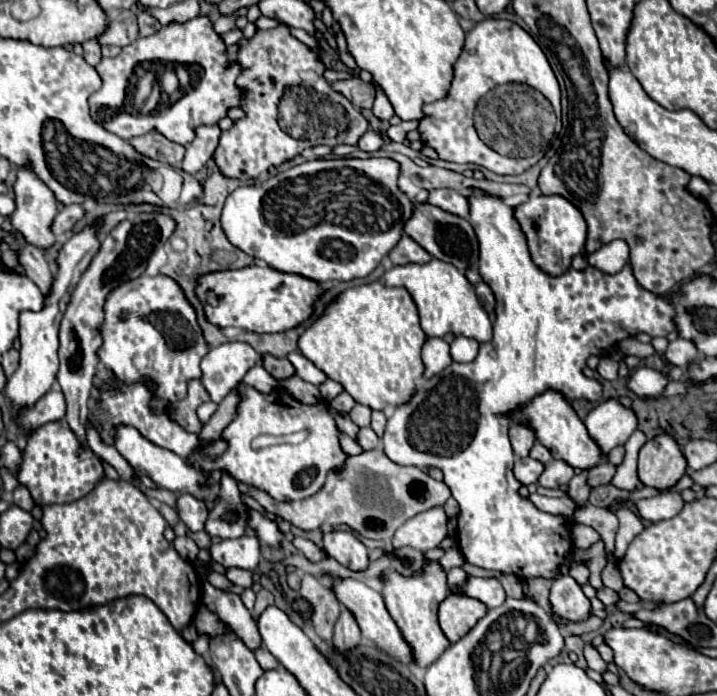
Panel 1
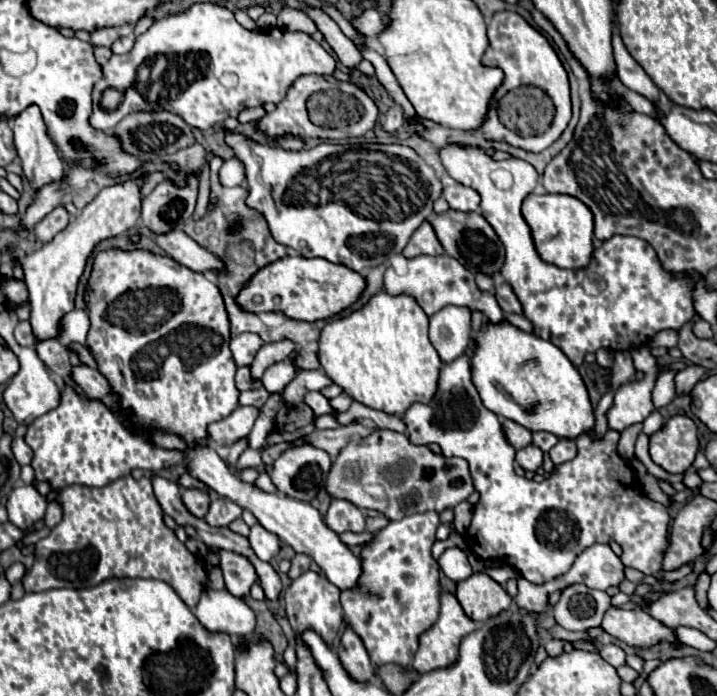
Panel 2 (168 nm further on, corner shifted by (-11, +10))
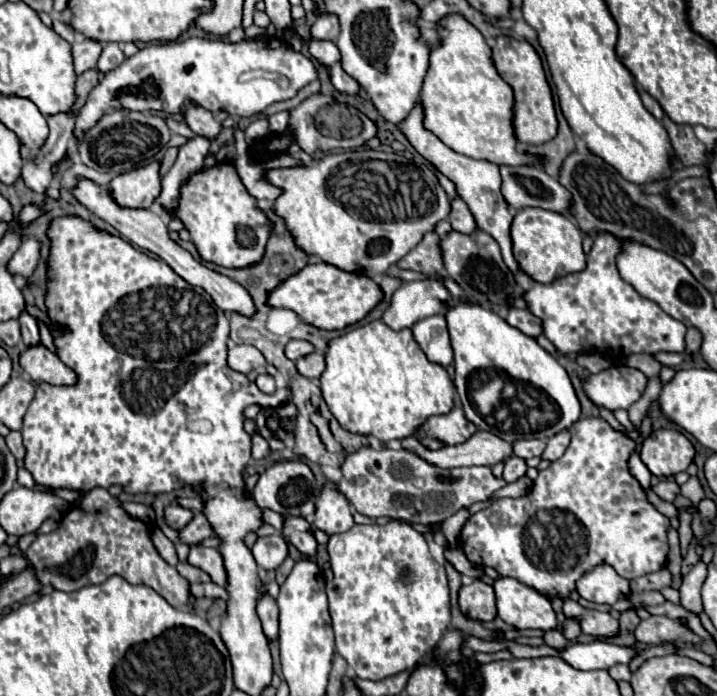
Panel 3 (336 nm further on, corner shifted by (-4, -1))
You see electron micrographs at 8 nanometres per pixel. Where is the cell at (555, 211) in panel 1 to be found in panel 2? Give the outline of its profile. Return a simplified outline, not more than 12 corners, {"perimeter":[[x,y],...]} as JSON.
{"perimeter":[[529,194],[539,256],[585,268],[593,214],[569,194]]}

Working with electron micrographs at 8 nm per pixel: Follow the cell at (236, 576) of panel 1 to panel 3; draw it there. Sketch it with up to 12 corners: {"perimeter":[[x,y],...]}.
{"perimeter":[[192,545],[188,563],[206,571],[214,583],[226,585],[218,549]]}

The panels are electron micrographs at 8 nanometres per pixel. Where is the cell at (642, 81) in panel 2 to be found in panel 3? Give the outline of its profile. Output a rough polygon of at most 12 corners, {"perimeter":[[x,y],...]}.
{"perimeter":[[642,89],[642,97],[644,107],[650,111],[658,121],[664,117],[662,107],[658,105],[656,99]]}

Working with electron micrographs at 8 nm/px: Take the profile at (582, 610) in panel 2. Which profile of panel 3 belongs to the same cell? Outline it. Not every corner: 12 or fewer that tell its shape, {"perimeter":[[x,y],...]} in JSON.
{"perimeter":[[566,619],[562,633],[568,641],[580,635],[580,623]]}

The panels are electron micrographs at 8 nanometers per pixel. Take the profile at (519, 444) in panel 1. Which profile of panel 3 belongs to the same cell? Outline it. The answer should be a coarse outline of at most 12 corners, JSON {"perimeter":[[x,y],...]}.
{"perimeter":[[488,431],[438,451],[406,437],[402,447],[442,469],[496,465],[512,445]]}

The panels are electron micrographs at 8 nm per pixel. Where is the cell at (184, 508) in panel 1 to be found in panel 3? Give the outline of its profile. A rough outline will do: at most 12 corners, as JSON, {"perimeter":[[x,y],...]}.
{"perimeter":[[168,505],[164,519],[168,527],[180,531],[192,513],[180,505]]}

